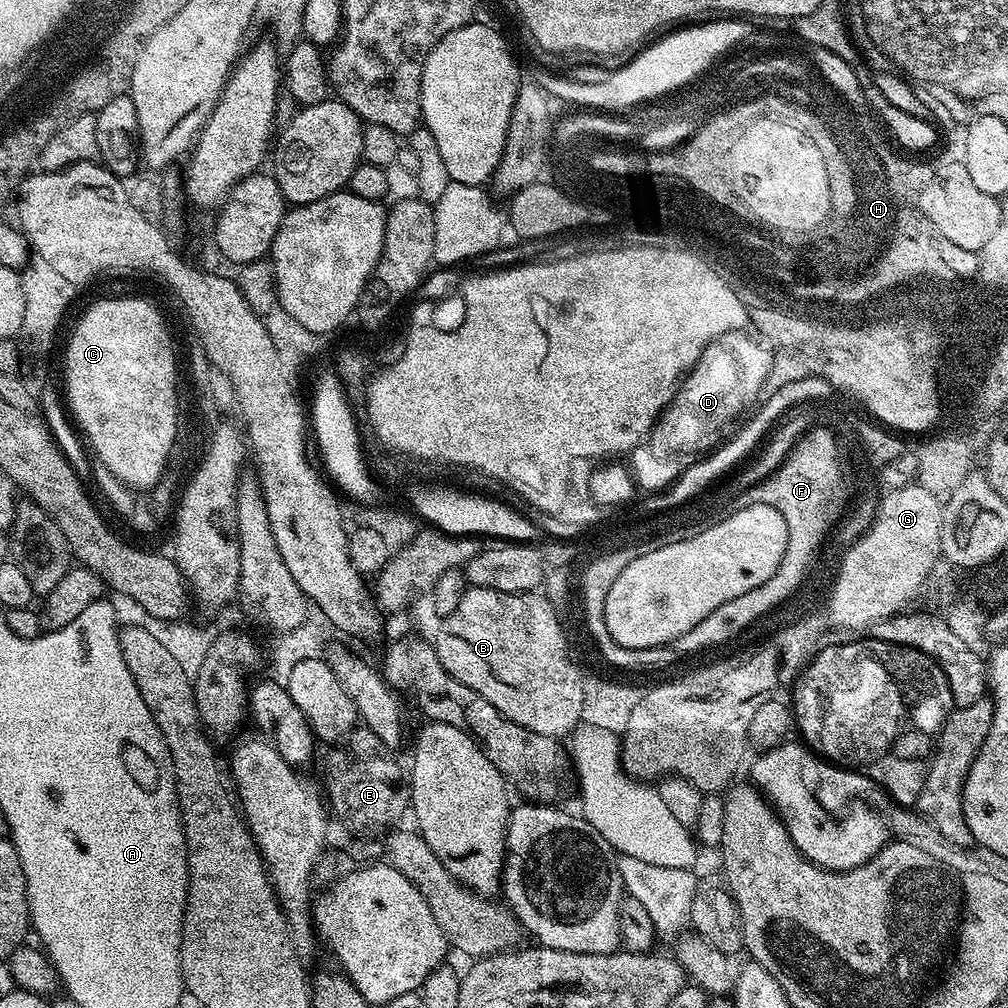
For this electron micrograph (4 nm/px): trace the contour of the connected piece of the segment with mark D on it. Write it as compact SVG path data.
M747 331L727 332L706 345L696 365L676 389L676 397L672 399L674 406L668 406L660 413L651 432L630 453L630 471L639 491L655 494L668 488L688 467L708 456L709 452L729 435L728 427L740 420L736 412L740 412L740 408L744 408L744 404L752 400L752 392L760 388L764 372L768 372L768 352L764 352L764 344L756 348L756 344L752 344L752 334Z

